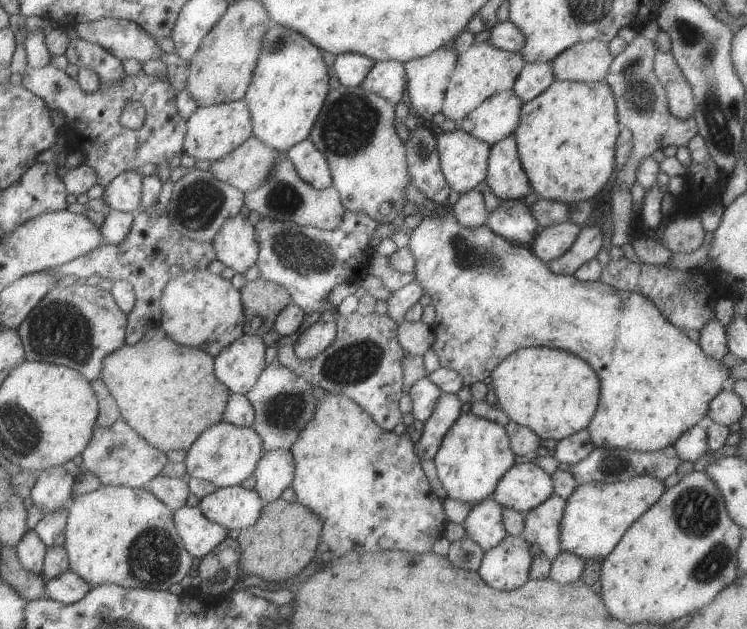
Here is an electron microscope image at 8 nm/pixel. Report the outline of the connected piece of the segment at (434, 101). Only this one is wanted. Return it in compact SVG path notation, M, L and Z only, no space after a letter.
M441 47L428 57L413 59L406 65L406 80L408 86L407 103L415 116L424 121L425 124L431 125L431 120L435 114L443 112L445 97L448 92L450 81L454 75L459 60L458 52L453 48Z

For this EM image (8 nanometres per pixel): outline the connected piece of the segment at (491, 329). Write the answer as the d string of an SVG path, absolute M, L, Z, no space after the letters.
M425 208L425 217L423 221L419 224L419 226L410 232L411 239L409 240L409 243L407 246L412 248L413 254L416 256L417 264L416 264L416 278L419 284L423 287L423 290L425 293L427 293L431 298L431 304L435 308L436 316L435 316L435 323L438 326L443 326L445 329L437 329L436 331L436 341L434 342L434 345L432 346L435 349L435 352L440 356L440 361L443 367L447 367L453 370L457 370L458 373L461 373L463 375L464 381L466 382L466 385L472 386L473 383L476 383L477 381L482 381L487 378L487 376L491 376L492 370L496 368L497 365L500 364L501 361L504 360L505 357L508 356L508 354L512 354L514 350L517 350L519 348L525 348L525 347L545 347L548 349L559 349L559 350L566 350L569 352L572 352L573 354L576 354L580 359L583 359L585 362L588 362L592 369L598 374L598 377L600 378L600 395L599 395L599 402L596 408L596 411L594 412L593 418L589 421L588 426L586 429L588 430L591 442L594 444L594 447L613 447L617 450L630 450L630 451L637 451L637 452L651 452L656 451L659 449L664 449L665 447L672 446L672 444L681 436L682 432L685 432L686 430L689 430L693 425L699 425L706 420L706 412L707 407L709 406L709 402L711 402L711 399L719 392L721 391L721 384L727 380L727 378L730 377L730 372L728 371L728 368L717 359L711 358L710 356L707 356L707 353L704 353L703 350L701 350L701 347L698 345L698 342L691 341L686 333L684 333L681 329L678 329L676 326L673 326L658 310L655 308L655 305L650 301L647 300L647 298L642 297L640 294L637 293L630 293L627 291L620 291L617 289L614 289L613 287L610 287L609 285L606 285L605 283L601 283L600 281L585 281L581 282L578 281L575 277L572 275L556 275L553 274L548 268L547 265L540 259L537 258L536 255L532 253L531 247L527 245L520 245L513 241L510 241L509 239L503 238L501 235L496 235L489 226L485 227L479 227L479 228L471 228L471 227L464 227L458 220L457 217L451 212L444 218L441 219L436 213L427 212Z

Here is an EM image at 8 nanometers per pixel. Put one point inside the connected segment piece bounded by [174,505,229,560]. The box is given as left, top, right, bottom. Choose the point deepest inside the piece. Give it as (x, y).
(201, 535)

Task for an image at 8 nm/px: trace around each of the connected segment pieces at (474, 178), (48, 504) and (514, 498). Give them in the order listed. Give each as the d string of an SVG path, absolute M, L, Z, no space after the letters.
M469 131L438 132L438 149L447 182L459 195L467 194L485 178L489 146Z
M64 465L41 471L31 489L35 506L45 514L68 509L76 480Z
M532 462L513 465L500 478L491 498L504 509L524 513L552 492L551 477Z

